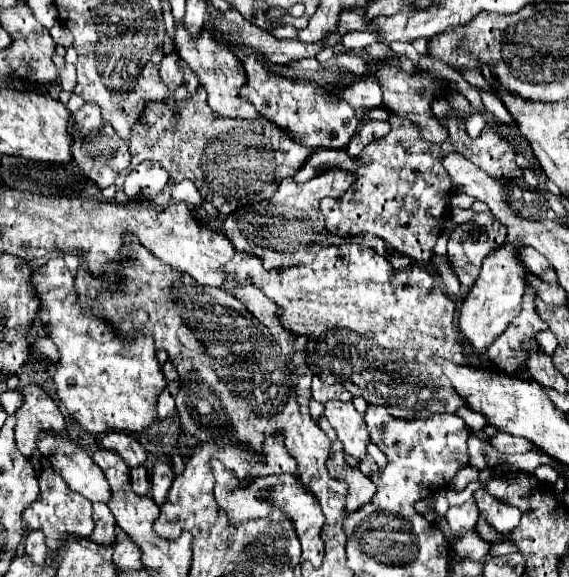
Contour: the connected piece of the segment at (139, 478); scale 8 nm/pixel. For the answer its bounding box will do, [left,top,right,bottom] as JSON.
[130,467,150,495]

